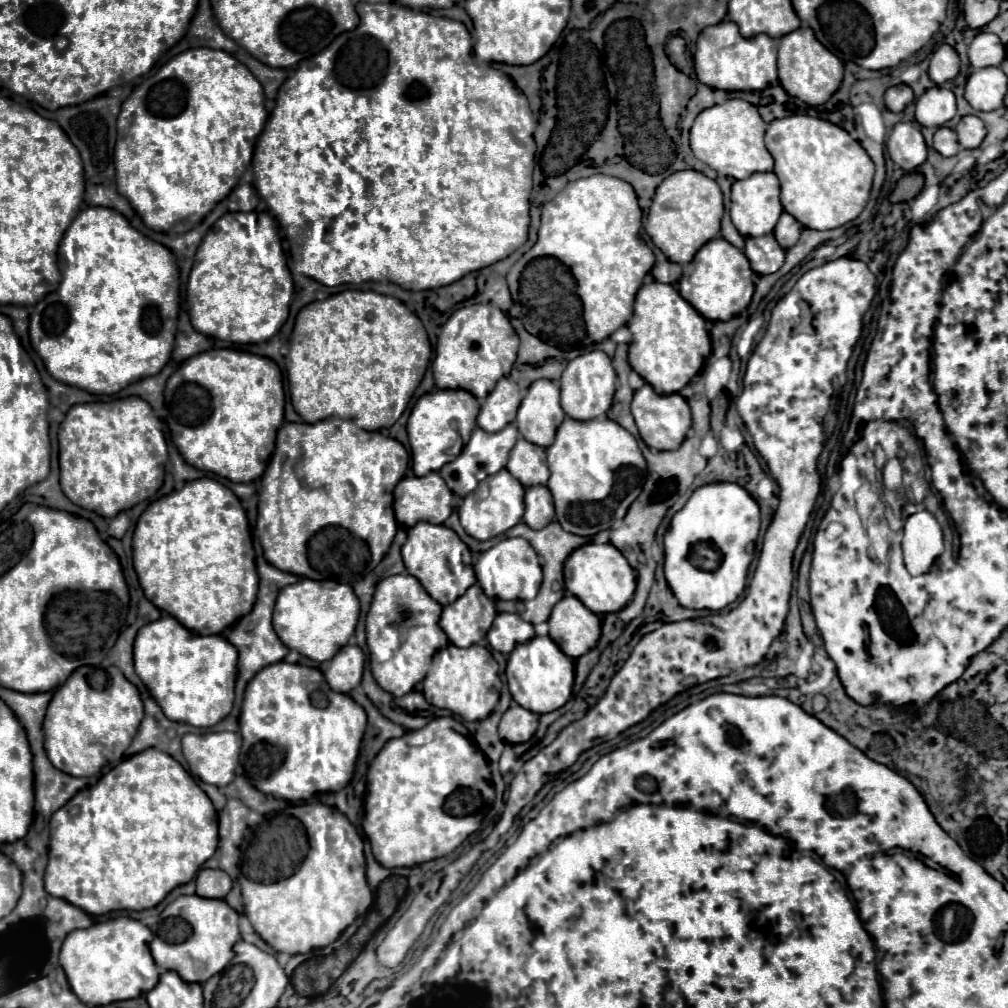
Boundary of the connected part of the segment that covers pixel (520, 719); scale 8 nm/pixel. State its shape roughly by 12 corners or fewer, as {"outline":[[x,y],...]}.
{"outline":[[512,704],[498,732],[504,742],[528,742],[538,716]]}

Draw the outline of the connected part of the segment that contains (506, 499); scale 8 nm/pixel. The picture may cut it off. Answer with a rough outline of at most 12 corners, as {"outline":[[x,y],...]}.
{"outline":[[488,476],[458,510],[462,528],[488,540],[522,520],[524,486]]}

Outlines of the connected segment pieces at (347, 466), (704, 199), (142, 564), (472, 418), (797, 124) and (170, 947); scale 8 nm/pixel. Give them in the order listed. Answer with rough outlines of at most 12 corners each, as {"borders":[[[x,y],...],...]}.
{"borders":[[[354,420],[284,422],[256,534],[278,570],[324,580],[306,542],[342,526],[374,570],[408,452]],[[682,170],[656,188],[644,230],[688,264],[720,236],[718,184]],[[200,478],[134,536],[144,596],[196,634],[256,602],[246,512]],[[432,390],[410,412],[416,476],[452,462],[476,428],[478,400]],[[840,126],[766,128],[782,206],[804,228],[860,216],[874,176]],[[180,896],[150,944],[160,970],[202,984],[232,960],[238,914]]]}

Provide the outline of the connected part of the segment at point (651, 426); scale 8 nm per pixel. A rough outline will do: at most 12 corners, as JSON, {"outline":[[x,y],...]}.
{"outline":[[650,384],[634,392],[632,416],[654,450],[676,450],[692,424],[680,394]]}

